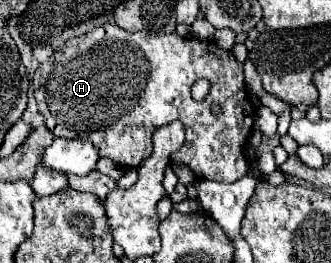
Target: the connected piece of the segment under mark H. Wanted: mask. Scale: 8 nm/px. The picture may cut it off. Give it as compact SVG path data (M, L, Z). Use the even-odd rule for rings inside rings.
M104 24L92 32L68 40L58 48L48 62L34 72L34 96L40 114L46 118L46 126L54 136L82 138L94 144L100 158L110 158L114 164L138 168L152 152L152 132L174 120L180 120L186 130L184 146L170 156L174 164L188 166L196 178L216 182L236 182L248 174L250 164L244 156L244 148L254 124L254 104L244 84L242 64L232 50L224 50L214 42L198 38L182 38L178 34L144 36L140 32L126 32L116 24ZM206 78L210 92L202 102L190 96L196 80ZM212 104L222 108L222 114L212 112Z

